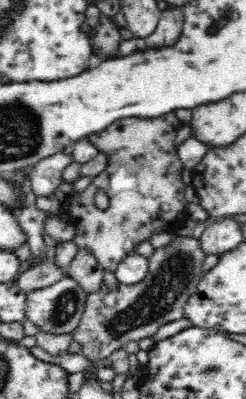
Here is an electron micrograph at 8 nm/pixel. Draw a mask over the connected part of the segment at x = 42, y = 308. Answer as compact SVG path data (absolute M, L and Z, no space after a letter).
M66 276L53 286L27 293L24 315L41 332L72 334L79 324L87 300L80 286Z

